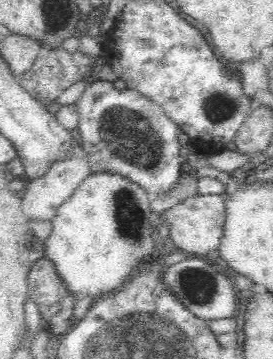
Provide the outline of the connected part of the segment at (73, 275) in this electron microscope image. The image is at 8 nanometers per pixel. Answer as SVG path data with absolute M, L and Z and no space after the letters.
M101 171L88 175L87 178L79 184L79 187L76 188L73 194L71 194L71 197L68 200L65 200L63 204L59 205L55 217L52 219L52 234L46 238L45 256L49 257L54 262L55 268L58 270L62 279L67 283L67 287L71 288L71 293L75 293L75 295L79 296L88 294L91 298L95 296L93 299L97 300L97 298L109 295L110 293L121 291L125 284L125 280L127 280L133 272L139 270L146 260L152 258L159 252L152 235L154 232L154 215L151 211L150 200L151 196L149 196L139 184L131 181L129 178L123 177L123 175L119 173Z

